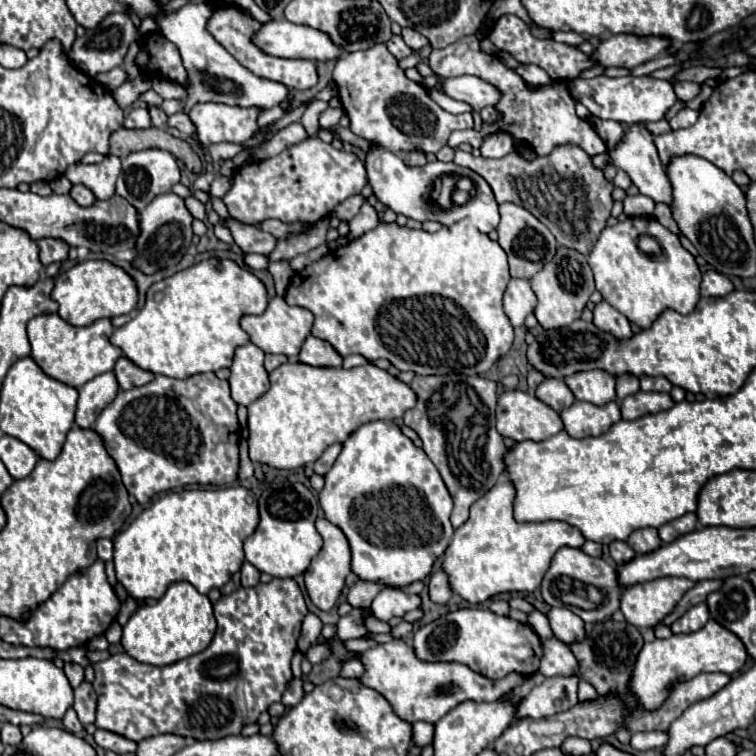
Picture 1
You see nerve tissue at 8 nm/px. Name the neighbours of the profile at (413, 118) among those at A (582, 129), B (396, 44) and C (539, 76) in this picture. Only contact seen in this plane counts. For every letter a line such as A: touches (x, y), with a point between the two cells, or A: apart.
A: touches (456, 130)
B: touches (390, 52)
C: apart

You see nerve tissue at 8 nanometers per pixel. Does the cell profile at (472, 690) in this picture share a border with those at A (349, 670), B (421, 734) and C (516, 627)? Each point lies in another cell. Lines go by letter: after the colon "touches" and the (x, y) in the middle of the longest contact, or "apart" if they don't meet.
A: touches (363, 666)
B: touches (423, 721)
C: touches (465, 664)

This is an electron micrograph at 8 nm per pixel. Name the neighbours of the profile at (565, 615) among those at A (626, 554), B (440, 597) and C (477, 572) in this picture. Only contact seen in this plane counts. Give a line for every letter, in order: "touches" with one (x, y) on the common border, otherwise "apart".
A: apart
B: apart
C: apart

